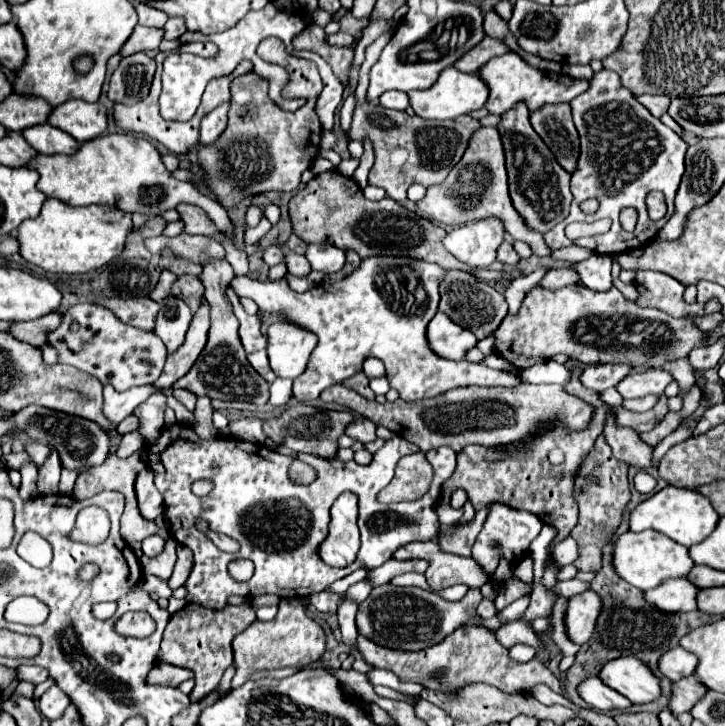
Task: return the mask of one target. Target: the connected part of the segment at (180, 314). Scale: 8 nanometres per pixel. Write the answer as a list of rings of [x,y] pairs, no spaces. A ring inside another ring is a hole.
[[[171,295],[167,301],[161,303],[155,333],[163,339],[169,353],[183,343],[189,323],[191,323],[191,309],[181,299],[175,299]]]

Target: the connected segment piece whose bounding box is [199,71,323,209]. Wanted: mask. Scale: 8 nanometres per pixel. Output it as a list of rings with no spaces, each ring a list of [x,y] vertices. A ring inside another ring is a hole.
[[[249,71],[231,81],[227,119],[227,129],[219,137],[219,143],[215,143],[215,147],[199,149],[199,165],[207,173],[205,185],[219,197],[219,201],[231,209],[243,197],[253,193],[295,191],[301,173],[313,165],[319,153],[323,129],[315,115],[315,107],[305,103],[293,113],[279,111],[267,95],[267,83]]]

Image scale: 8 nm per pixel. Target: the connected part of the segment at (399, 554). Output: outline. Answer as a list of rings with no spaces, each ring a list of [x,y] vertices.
[[[413,541],[395,551],[395,559],[427,559],[429,569],[427,569],[427,583],[433,591],[439,591],[449,585],[457,583],[467,583],[467,587],[481,587],[487,581],[491,581],[489,575],[483,575],[485,571],[471,561],[471,557],[459,557],[459,555],[447,555],[439,551],[439,545],[433,541],[421,543]]]

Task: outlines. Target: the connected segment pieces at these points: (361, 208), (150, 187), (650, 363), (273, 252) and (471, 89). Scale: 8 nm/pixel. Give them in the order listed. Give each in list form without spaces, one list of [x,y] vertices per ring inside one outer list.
[[[335,169],[313,177],[289,201],[289,219],[293,223],[293,233],[305,243],[325,243],[339,249],[353,249],[361,259],[375,255],[393,255],[439,263],[443,269],[473,271],[471,265],[459,263],[443,247],[443,237],[447,235],[445,229],[433,225],[417,213],[407,211],[391,197],[385,197],[381,201],[365,199],[359,185],[351,177],[345,177]]]
[[[107,133],[101,135],[99,139],[87,141],[81,145],[81,149],[75,155],[37,155],[29,167],[37,169],[41,179],[37,183],[37,187],[47,193],[47,197],[55,197],[55,199],[63,199],[69,205],[109,205],[109,207],[117,207],[121,211],[127,213],[143,213],[143,215],[159,215],[161,211],[167,209],[175,209],[179,203],[191,203],[191,205],[199,205],[201,209],[205,209],[211,219],[215,219],[215,223],[219,223],[219,227],[223,227],[223,231],[231,231],[231,219],[227,215],[227,211],[223,207],[219,207],[217,201],[213,201],[211,197],[203,195],[193,183],[187,181],[177,181],[163,165],[161,153],[155,147],[153,141],[145,139],[145,137],[137,137],[137,135],[127,135],[127,133]]]
[[[567,285],[555,291],[533,287],[527,291],[523,305],[517,315],[507,315],[505,321],[495,331],[497,337],[497,353],[511,361],[517,369],[527,369],[531,365],[549,361],[557,353],[565,353],[571,359],[585,363],[585,365],[597,365],[597,363],[625,363],[631,367],[649,367],[649,369],[661,369],[665,363],[683,359],[691,353],[695,347],[707,347],[707,333],[697,329],[693,319],[687,317],[671,317],[659,309],[643,309],[623,297],[623,293],[617,287],[611,287],[607,293],[595,293],[587,289],[585,285]]]
[[[267,247],[265,255],[263,255],[267,265],[277,265],[277,263],[285,263],[285,253],[279,247]]]
[[[447,67],[447,71],[443,71],[439,75],[439,79],[433,87],[429,87],[425,91],[411,91],[409,93],[411,107],[423,119],[455,119],[461,115],[469,115],[471,111],[481,109],[485,105],[487,97],[489,97],[489,89],[477,73],[463,73],[455,67]]]

